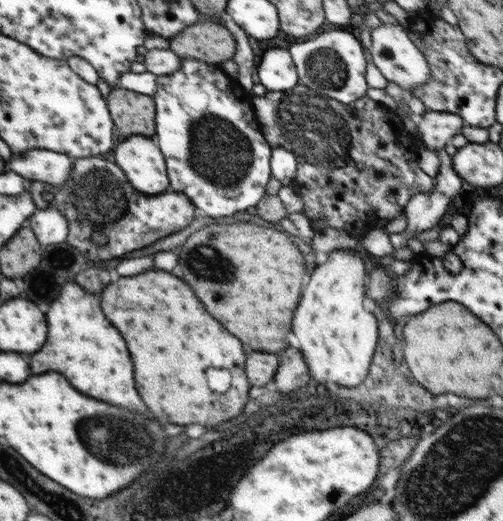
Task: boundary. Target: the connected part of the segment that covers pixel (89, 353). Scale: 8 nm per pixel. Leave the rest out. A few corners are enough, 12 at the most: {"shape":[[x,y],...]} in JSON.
{"shape":[[65,283],[33,373],[151,415],[125,339],[97,295]]}

